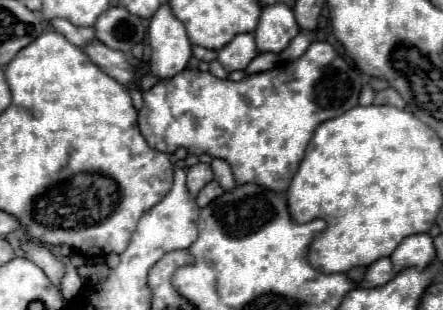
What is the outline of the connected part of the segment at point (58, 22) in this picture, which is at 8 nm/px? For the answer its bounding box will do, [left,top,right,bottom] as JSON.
[51,18,97,48]

